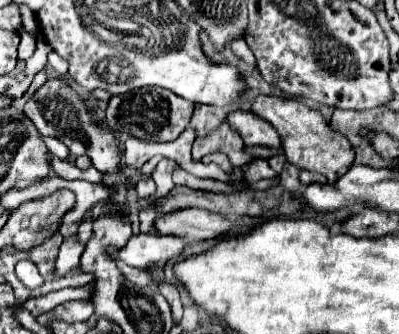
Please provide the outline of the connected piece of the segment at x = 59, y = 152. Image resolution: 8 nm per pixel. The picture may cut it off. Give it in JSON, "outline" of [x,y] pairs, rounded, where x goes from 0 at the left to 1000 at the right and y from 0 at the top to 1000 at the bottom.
{"outline":[[[110,413],[110,425],[115,425],[120,449],[125,449],[140,473],[150,473],[150,479],[170,479],[175,455],[170,455],[170,443],[160,443],[160,431],[150,431],[140,413]]]}

